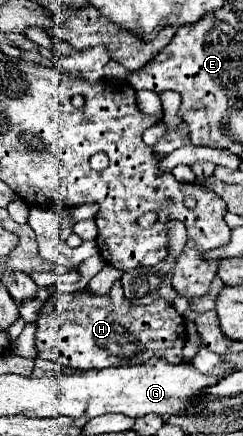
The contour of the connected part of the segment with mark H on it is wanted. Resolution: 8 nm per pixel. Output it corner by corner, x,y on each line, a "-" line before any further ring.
115,282
111,294
93,296
87,290
63,294
55,306
55,294
43,304
37,320
37,352
39,358
53,360
73,370
109,368
109,366
137,366
157,356
169,364
183,362
185,320
165,300
155,300
151,306
133,306

